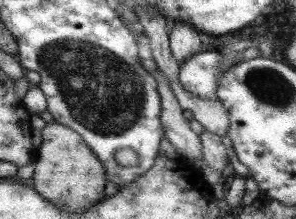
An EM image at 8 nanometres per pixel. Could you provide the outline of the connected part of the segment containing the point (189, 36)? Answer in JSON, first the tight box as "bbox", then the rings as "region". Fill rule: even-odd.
{"bbox":[170,22,202,63],"region":[[[175,22],[170,25],[170,48],[174,59],[183,63],[201,51],[202,34],[193,24]]]}

